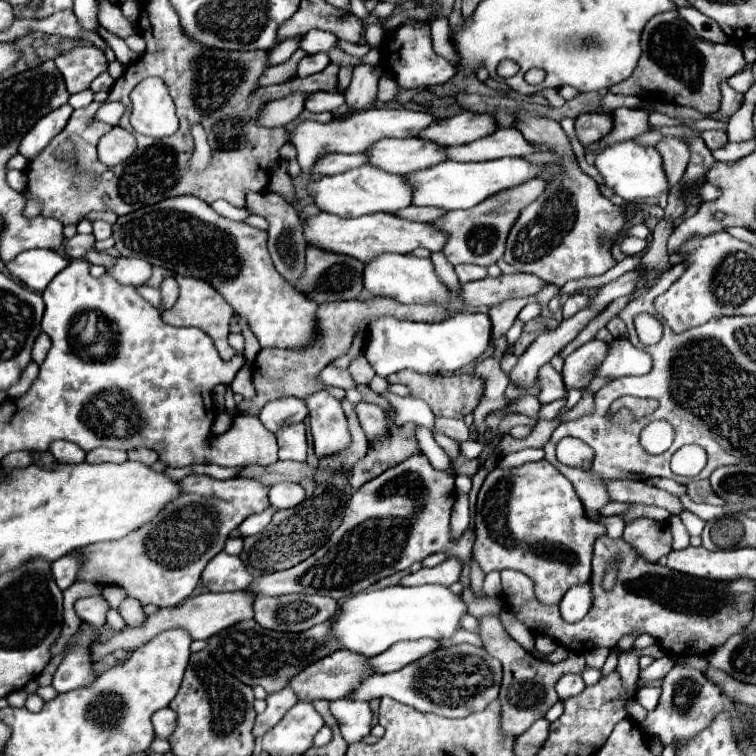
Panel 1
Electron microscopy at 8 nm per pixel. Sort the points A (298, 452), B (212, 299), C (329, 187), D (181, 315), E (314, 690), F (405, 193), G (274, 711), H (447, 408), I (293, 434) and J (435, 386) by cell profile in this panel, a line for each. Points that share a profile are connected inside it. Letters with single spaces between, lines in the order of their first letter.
A I
B D
C F
E
G
H J

